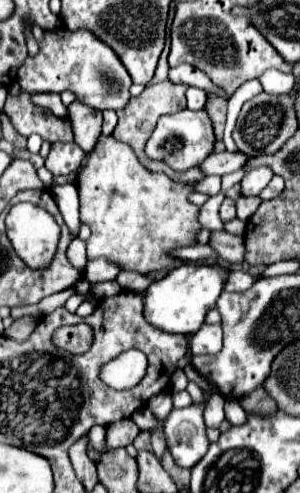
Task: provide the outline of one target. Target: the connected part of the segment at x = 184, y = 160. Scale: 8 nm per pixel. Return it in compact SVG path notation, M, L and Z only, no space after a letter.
M186 108L176 114L160 116L158 126L146 144L146 154L150 158L164 160L170 168L174 168L178 172L184 172L196 164L202 164L204 158L208 154L212 154L214 142L216 142L216 138L214 138L214 128L212 128L212 120L210 120L208 112L206 110L192 112Z

